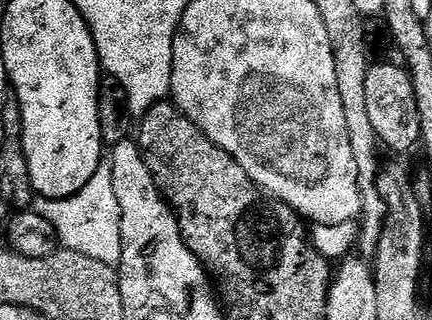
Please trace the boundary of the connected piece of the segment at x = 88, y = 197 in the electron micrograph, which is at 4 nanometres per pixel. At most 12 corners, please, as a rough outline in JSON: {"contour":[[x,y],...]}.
{"contour":[[97,181],[35,210],[64,250],[121,262],[121,211]]}

